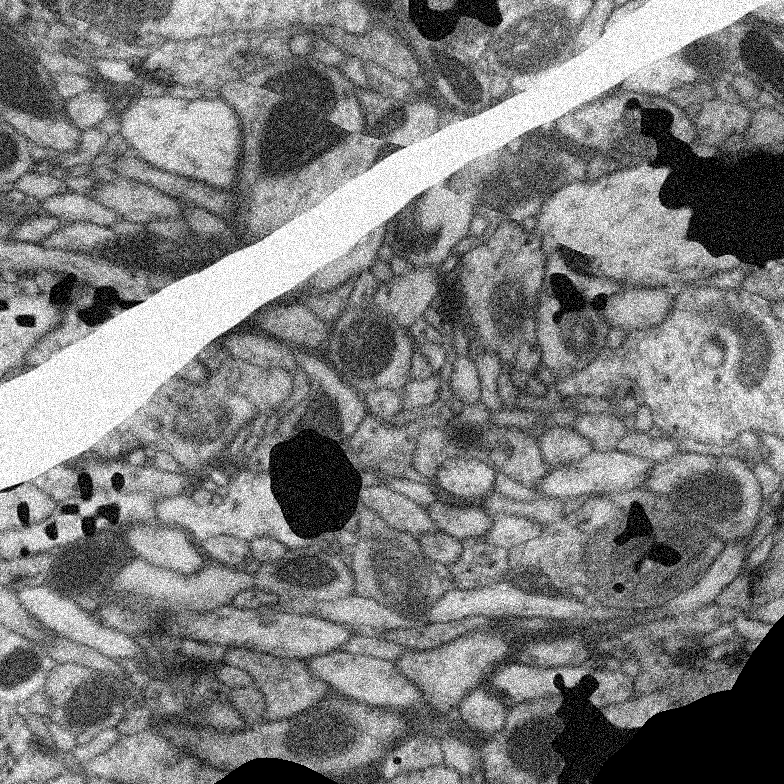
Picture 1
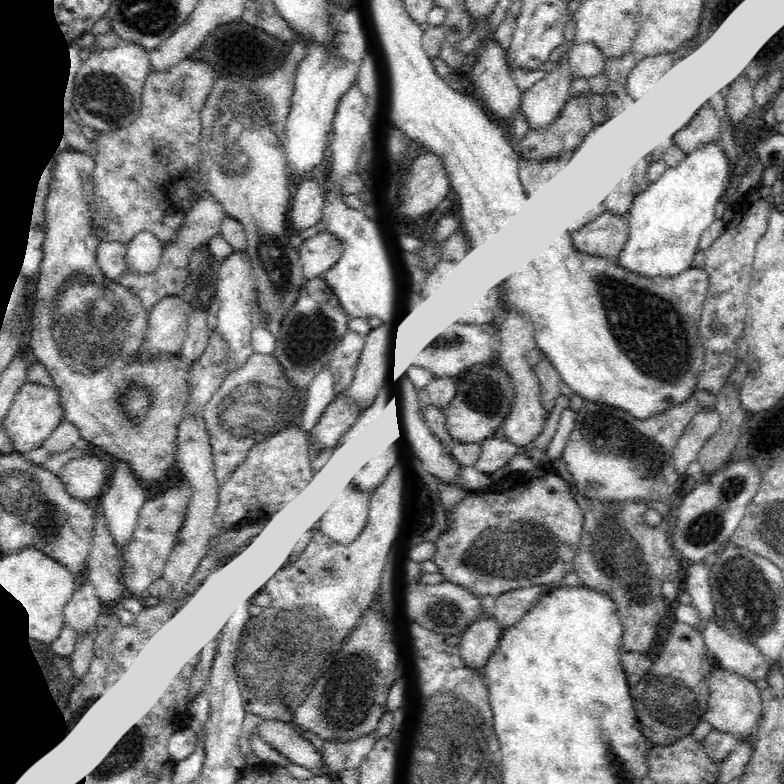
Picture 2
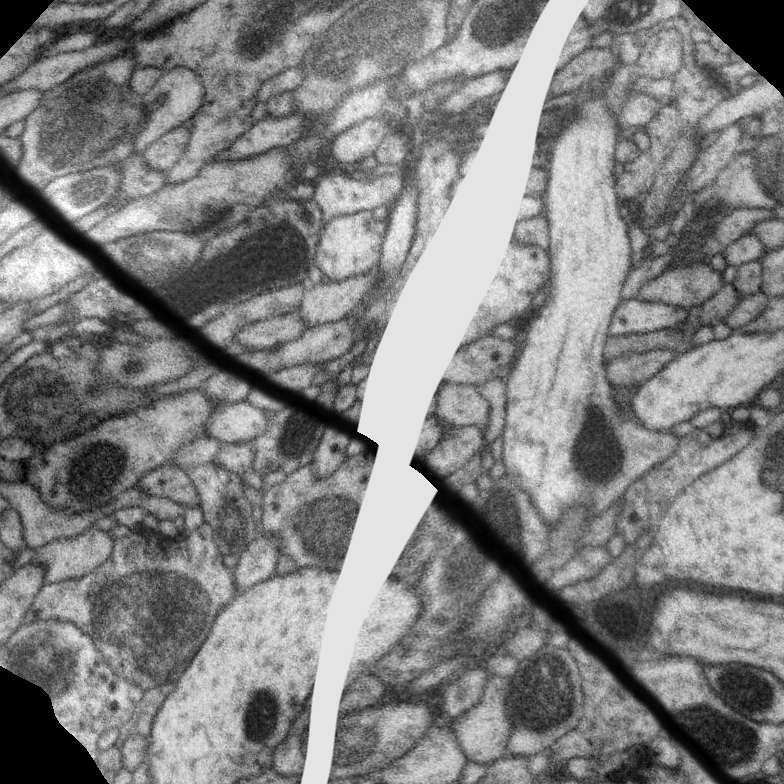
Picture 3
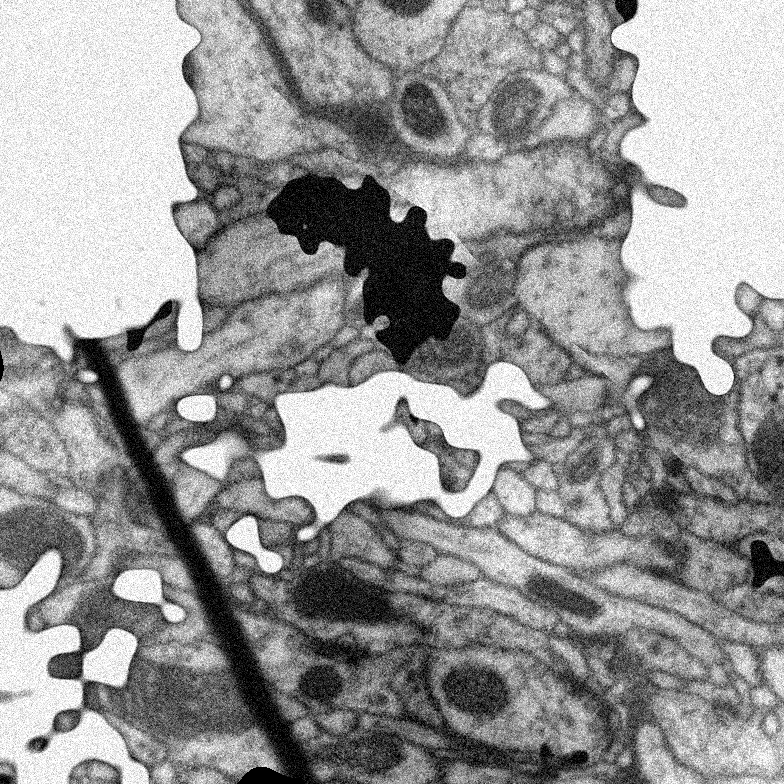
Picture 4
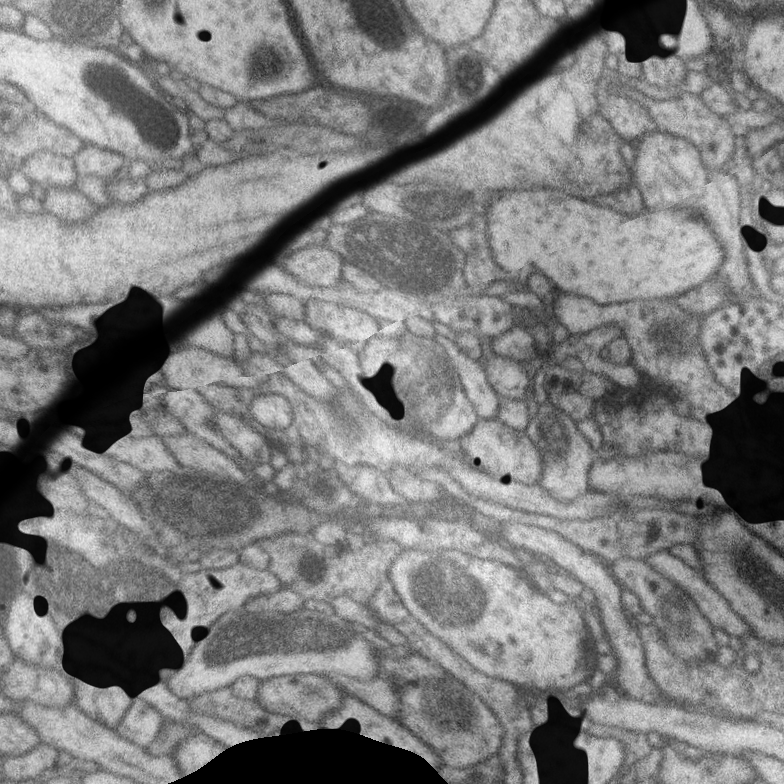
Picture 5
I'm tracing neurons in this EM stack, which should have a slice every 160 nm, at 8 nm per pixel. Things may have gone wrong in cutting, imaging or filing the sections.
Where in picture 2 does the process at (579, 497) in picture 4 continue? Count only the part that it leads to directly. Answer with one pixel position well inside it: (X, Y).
(447, 608)

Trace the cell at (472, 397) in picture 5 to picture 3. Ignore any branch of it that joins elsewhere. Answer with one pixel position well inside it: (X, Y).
(240, 421)

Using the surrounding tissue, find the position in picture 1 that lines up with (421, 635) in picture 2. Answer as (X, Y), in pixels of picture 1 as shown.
(604, 376)

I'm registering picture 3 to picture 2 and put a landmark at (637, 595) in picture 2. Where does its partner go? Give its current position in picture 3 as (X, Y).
(435, 636)

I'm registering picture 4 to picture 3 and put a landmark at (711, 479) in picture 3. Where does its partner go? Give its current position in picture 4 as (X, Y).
(236, 141)

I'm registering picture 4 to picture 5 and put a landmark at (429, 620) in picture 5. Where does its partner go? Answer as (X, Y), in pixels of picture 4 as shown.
(450, 714)

